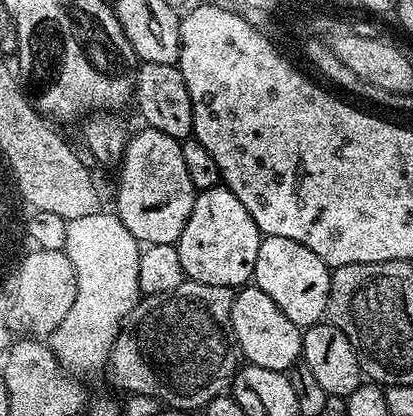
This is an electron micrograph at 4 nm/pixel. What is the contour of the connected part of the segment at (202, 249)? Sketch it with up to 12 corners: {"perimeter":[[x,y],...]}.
{"perimeter":[[226,185],[198,190],[177,242],[197,283],[238,290],[261,234]]}

